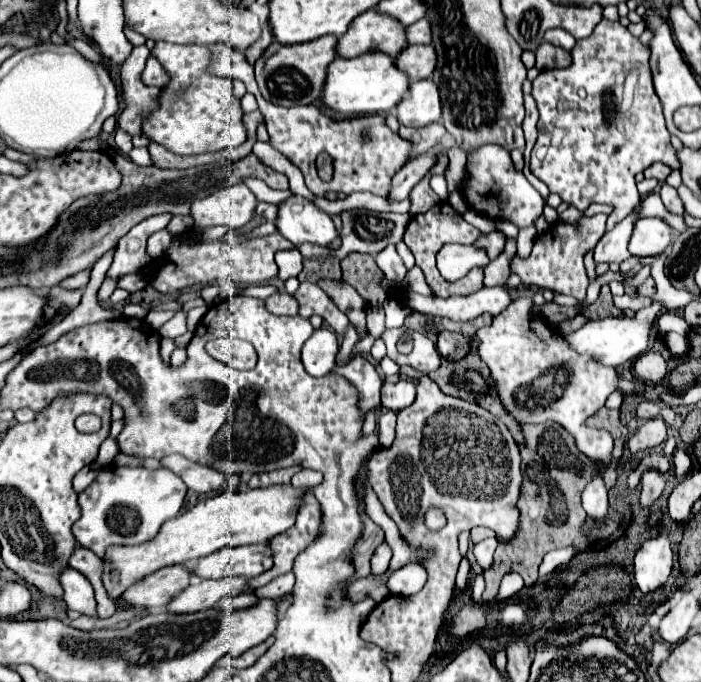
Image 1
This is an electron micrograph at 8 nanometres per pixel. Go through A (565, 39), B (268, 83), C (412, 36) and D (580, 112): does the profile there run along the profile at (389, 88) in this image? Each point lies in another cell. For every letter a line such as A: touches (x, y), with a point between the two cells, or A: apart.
A: apart
B: touches (325, 76)
C: apart
D: apart

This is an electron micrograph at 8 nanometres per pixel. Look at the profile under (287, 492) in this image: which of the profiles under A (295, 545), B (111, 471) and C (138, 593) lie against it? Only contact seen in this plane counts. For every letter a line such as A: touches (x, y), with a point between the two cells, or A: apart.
A: touches (293, 523)
B: touches (141, 542)
C: touches (150, 574)

